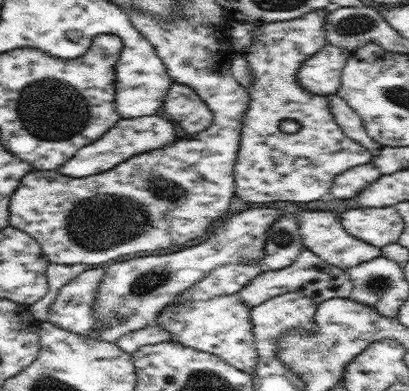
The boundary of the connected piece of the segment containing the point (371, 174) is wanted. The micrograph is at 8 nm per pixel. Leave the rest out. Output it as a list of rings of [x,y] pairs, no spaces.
[[[370,162],[354,166],[335,176],[331,197],[350,199],[356,198],[367,186],[381,177],[378,167]]]

